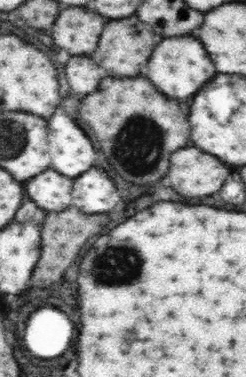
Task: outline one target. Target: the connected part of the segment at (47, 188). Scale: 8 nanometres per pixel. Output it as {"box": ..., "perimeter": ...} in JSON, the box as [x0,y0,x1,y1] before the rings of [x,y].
{"box":[25,167,73,211],"perimeter":[[[52,167],[39,173],[25,183],[25,191],[31,201],[35,201],[41,209],[47,211],[61,211],[71,205],[71,185],[73,179],[63,177]]]}

